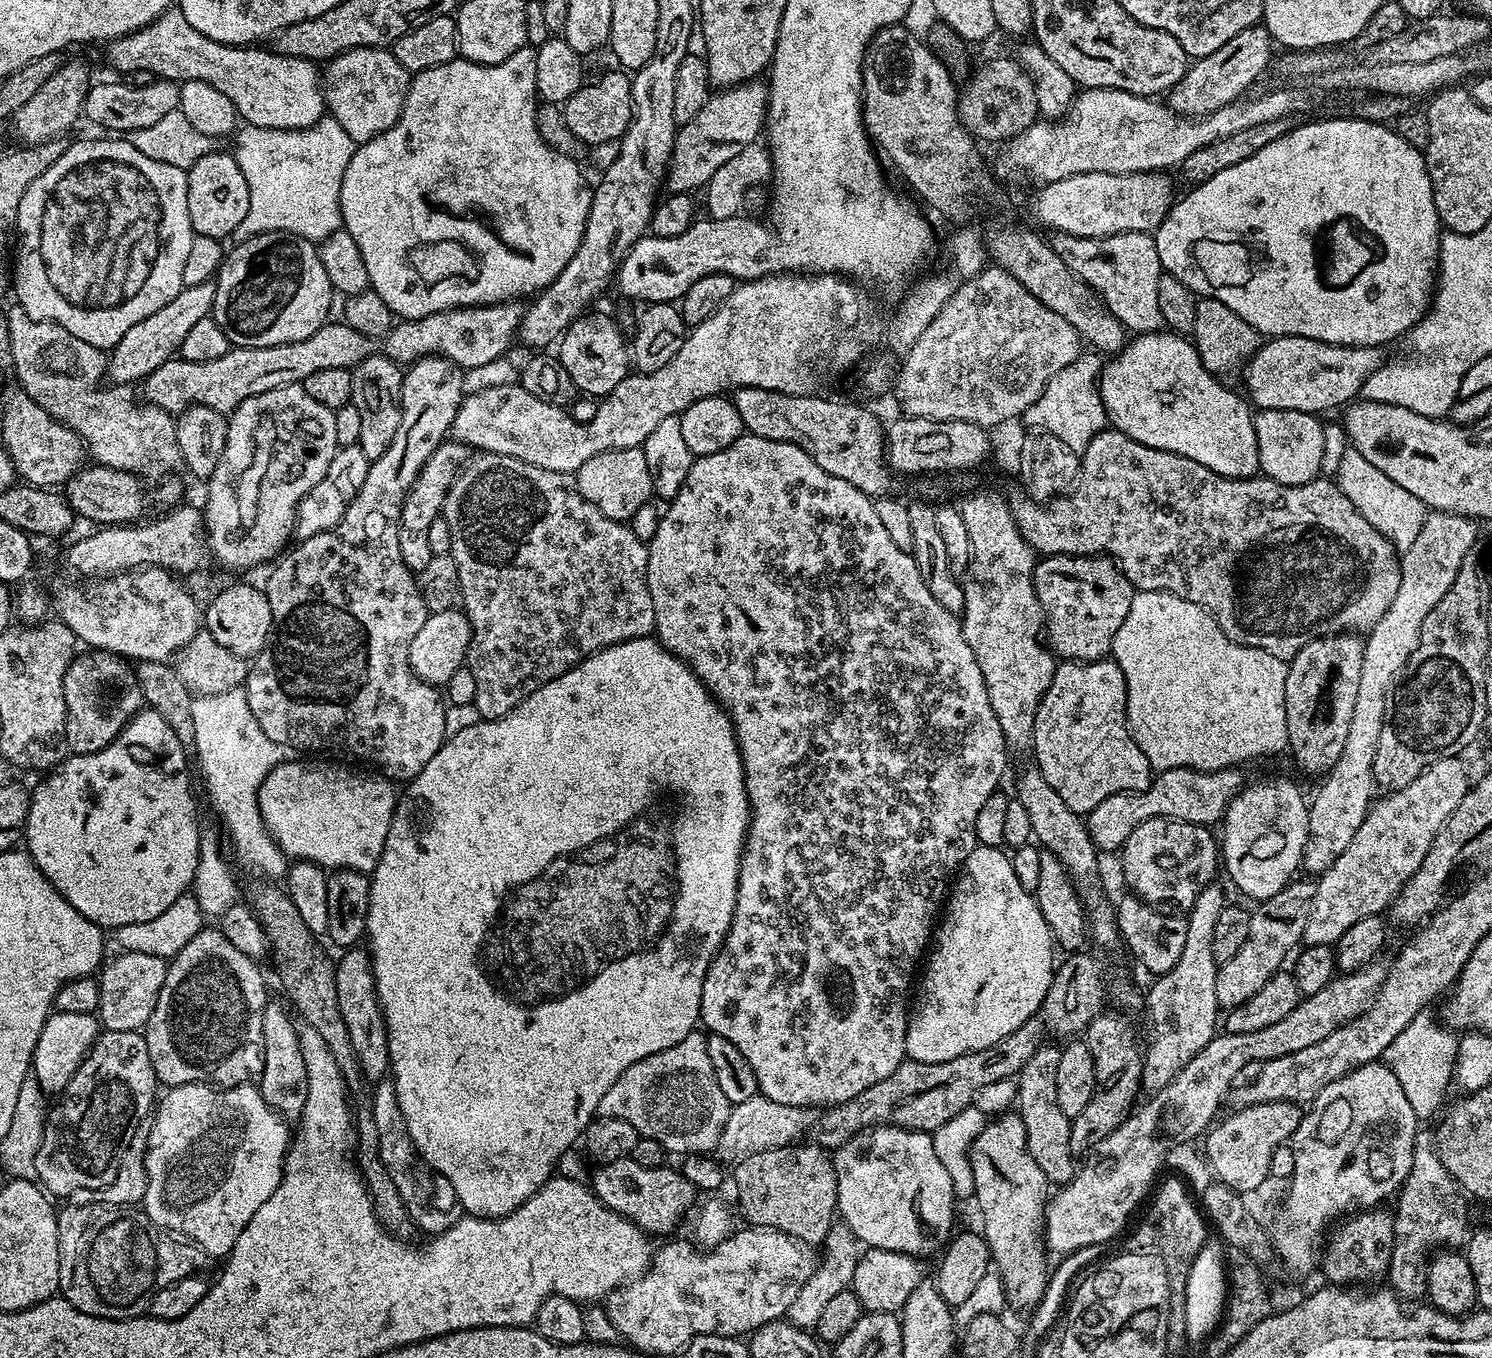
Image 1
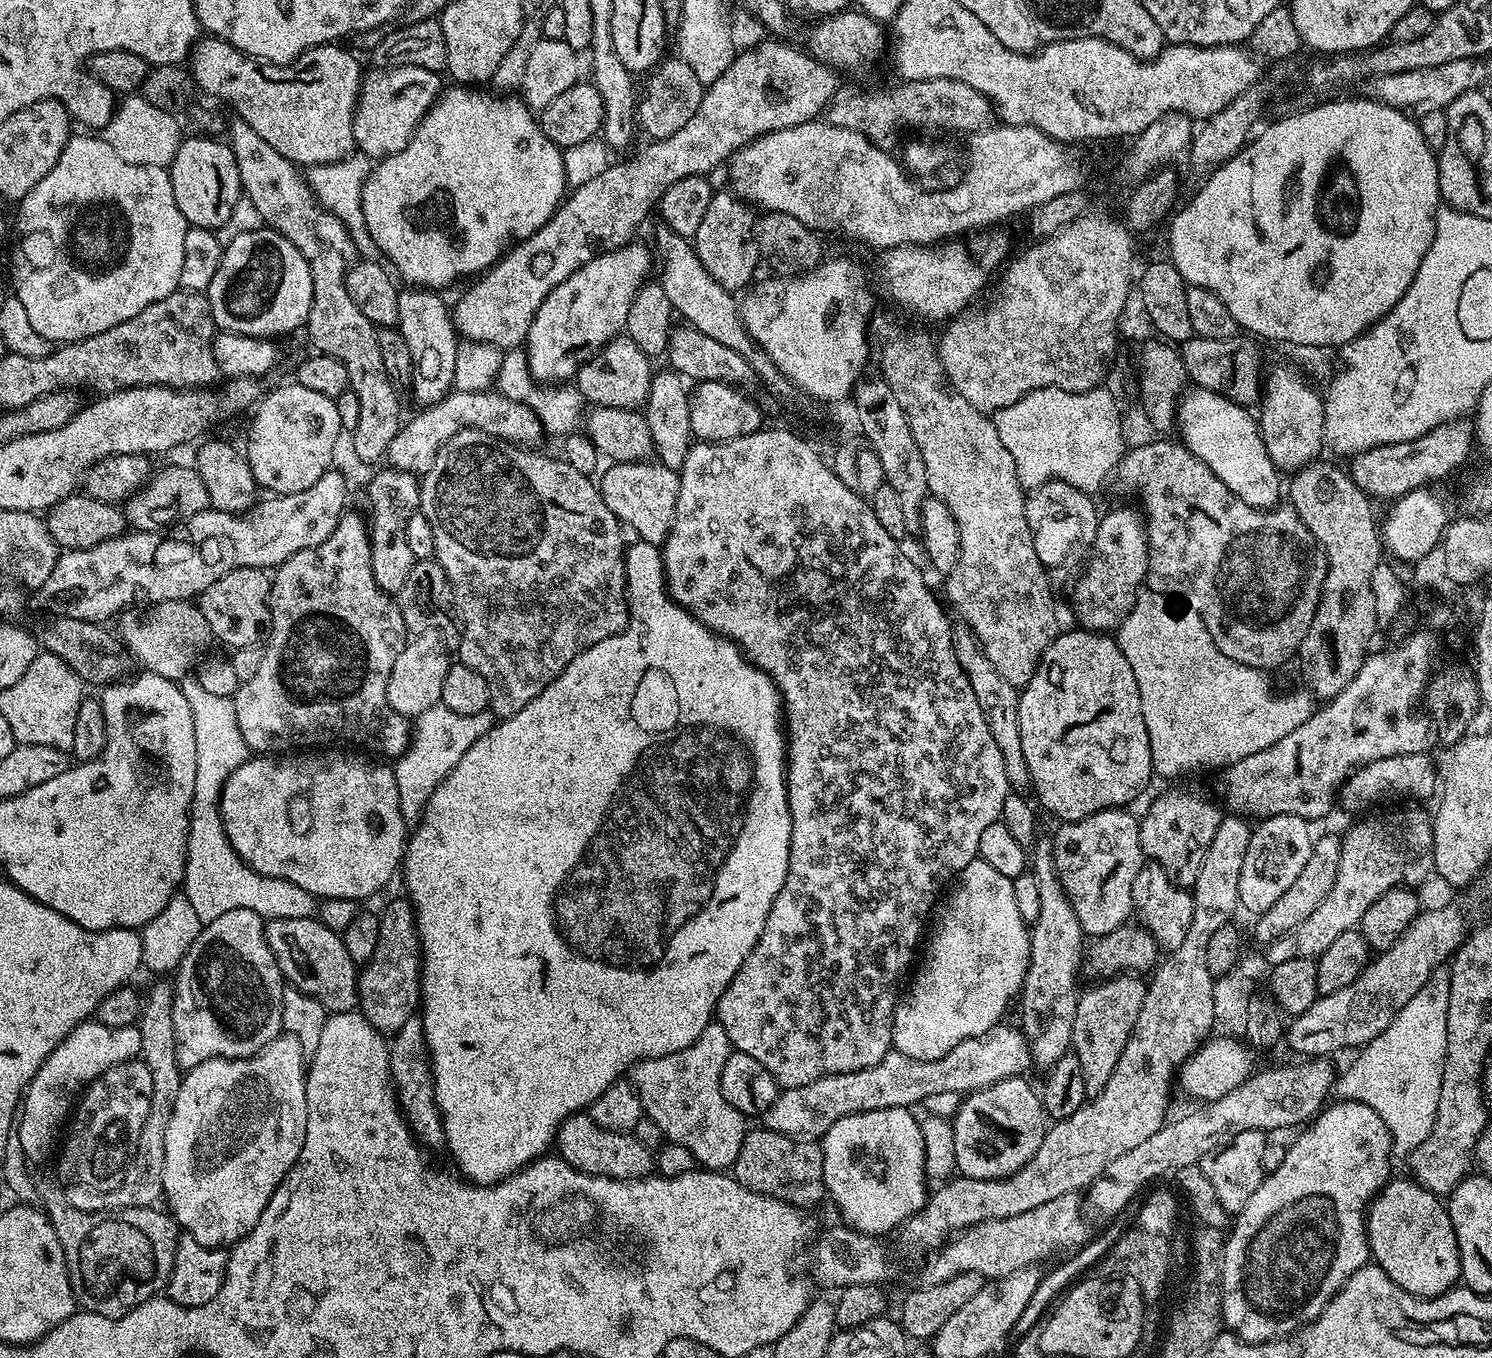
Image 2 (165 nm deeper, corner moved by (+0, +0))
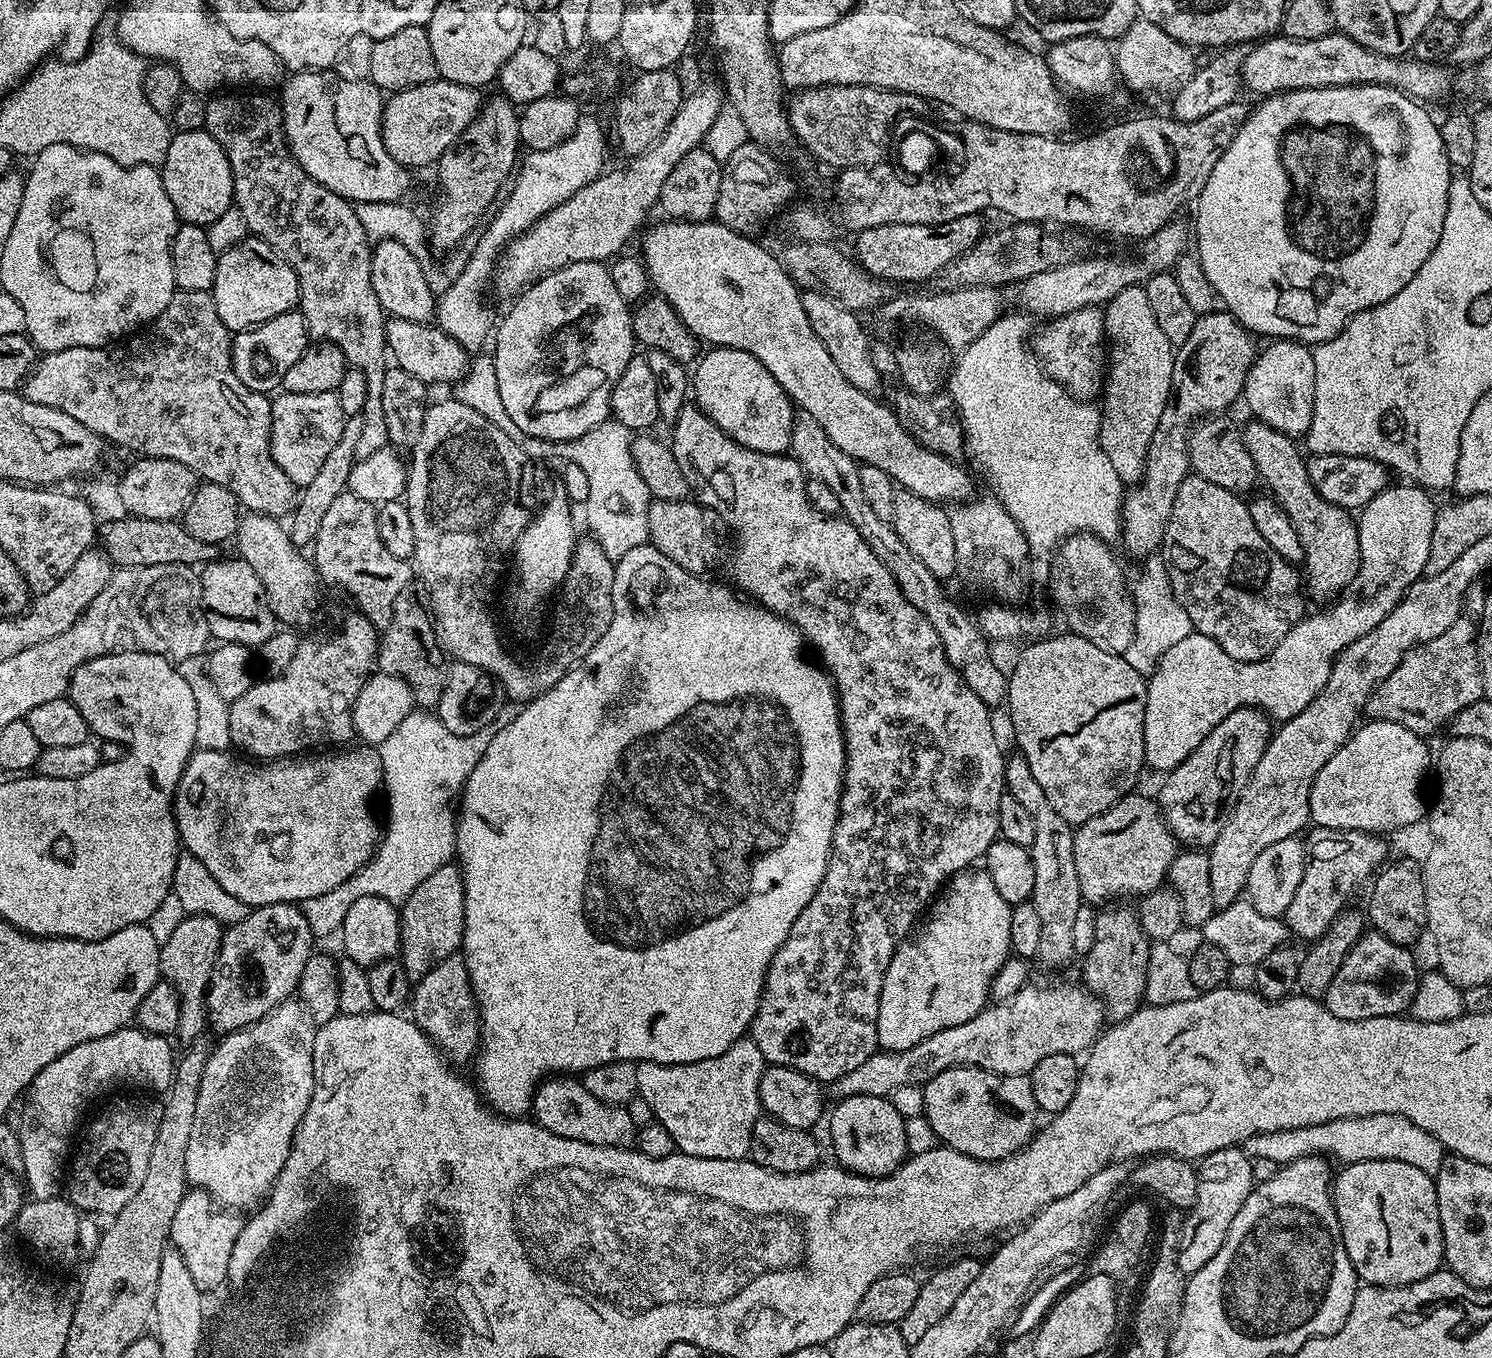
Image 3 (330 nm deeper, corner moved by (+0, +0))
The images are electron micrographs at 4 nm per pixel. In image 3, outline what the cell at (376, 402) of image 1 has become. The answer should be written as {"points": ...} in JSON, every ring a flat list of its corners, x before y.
{"points":[[244,94,213,95,211,99,208,100,208,105,206,106,206,122,204,123,203,131,209,132,211,136,216,139,218,146,222,146,222,150,230,162,234,206,240,211,240,218,246,222,249,233,257,240,265,240,265,242,267,242,267,244,294,270,294,274,298,278,298,286,300,287,298,311,304,316,309,337,311,337,313,341,325,340,326,342,334,342,334,346,338,346,338,350,342,350,342,354,347,358,349,365,358,370,362,370,362,374,366,374,366,406,361,413,363,429,360,433,359,441,355,446,355,455,357,460,370,458,370,454,374,454,378,450,389,447,388,435,386,434,386,417,382,410,382,382,384,381,385,372,387,372,390,367,390,353,388,351,388,343,386,342,386,334,384,333,386,313,378,302,378,294,374,294,374,286,370,278,370,262,372,261,373,245,369,241,366,230,362,230,362,222,358,222,358,214,356,213,352,201,344,200,338,194,334,194,334,190,326,190,326,186,314,182,314,178,310,178,310,174,306,174,306,170,302,170,302,166,298,166,298,162,293,158,292,152,288,148,288,140,284,137,284,119,280,113,279,103,277,103,273,97,271,100,268,96,240,95]]}

